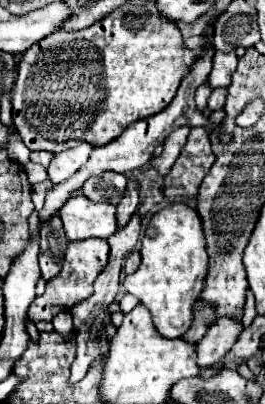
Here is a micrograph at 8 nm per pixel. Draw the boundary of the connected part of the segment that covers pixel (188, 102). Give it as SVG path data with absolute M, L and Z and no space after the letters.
M209 26L207 32L205 32L205 40L207 40L205 56L199 58L199 60L193 64L191 72L183 78L183 82L181 82L181 86L179 86L179 90L177 90L177 96L173 98L173 102L171 102L163 112L159 112L159 114L155 114L155 116L151 116L151 118L145 118L145 120L139 120L139 122L131 124L117 140L109 142L107 146L97 146L97 148L93 148L91 158L87 160L87 164L85 164L83 168L79 168L71 178L67 178L67 182L55 184L55 186L47 192L45 204L43 204L43 208L37 212L37 214L39 214L39 228L43 226L43 222L49 222L49 220L59 212L59 208L61 208L77 190L81 190L81 186L85 184L87 178L99 176L99 174L103 174L103 172L119 172L119 174L125 174L125 172L131 172L131 170L135 170L135 168L145 166L145 164L151 160L155 146L163 144L165 138L167 138L175 128L179 128L179 126L203 126L203 128L207 128L207 130L215 130L215 128L219 126L219 124L209 122L209 118L205 118L205 116L201 114L201 110L197 108L197 104L195 104L195 90L205 82L207 74L211 72L211 58L213 58L213 52L215 52L213 46L209 44L209 42L211 42L211 32L213 32L213 30L211 30L211 26Z

